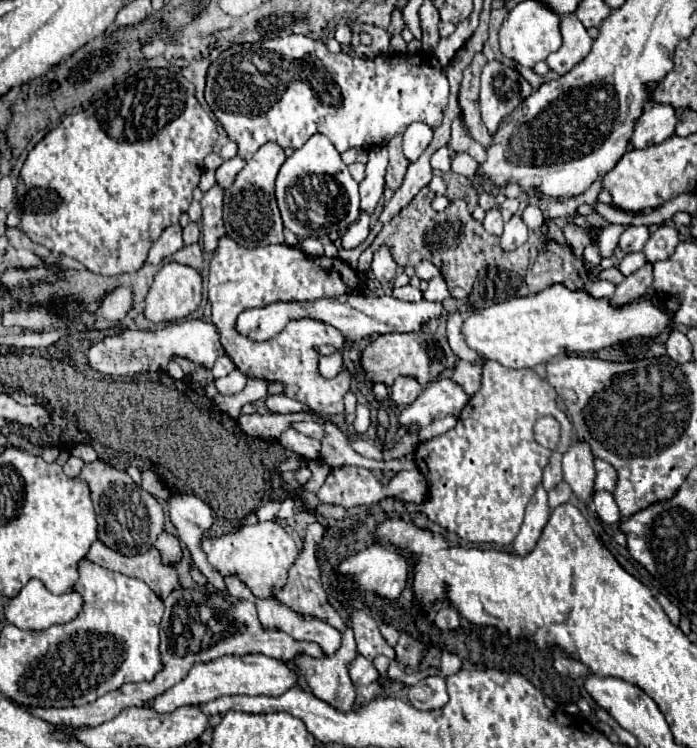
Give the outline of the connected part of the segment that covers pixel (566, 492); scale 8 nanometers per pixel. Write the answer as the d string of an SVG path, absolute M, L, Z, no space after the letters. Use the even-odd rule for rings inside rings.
M562 480L556 488L548 490L548 504L550 504L550 508L554 510L556 506L560 506L560 504L568 502L568 500L570 500L570 496L572 496L572 490L570 490L570 486Z

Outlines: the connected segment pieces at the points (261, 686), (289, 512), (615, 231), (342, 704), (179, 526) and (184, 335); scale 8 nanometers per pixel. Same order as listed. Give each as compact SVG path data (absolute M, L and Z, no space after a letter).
M244 654L244 656L222 656L212 662L200 662L190 668L186 678L174 684L170 690L160 694L158 698L150 700L148 706L158 714L174 712L180 706L188 704L206 704L220 696L234 696L234 694L250 694L250 696L280 696L288 688L296 684L296 672L288 668L286 662L268 658L264 654Z
M294 497L285 498L282 501L282 508L280 508L280 512L276 514L276 520L288 520L290 516L294 516L295 514L295 499Z
M586 226L586 234L590 238L594 238L598 242L598 248L600 248L600 254L604 258L610 258L616 250L616 244L618 244L618 238L620 234L626 230L626 226L606 226L606 228L596 228L596 226Z
M350 626L344 628L342 632L342 646L338 648L338 652L334 656L326 656L326 658L310 658L308 654L298 654L298 658L294 658L294 666L298 668L298 672L302 674L302 678L306 680L306 684L310 686L312 694L324 702L328 702L330 706L348 712L356 700L356 690L354 684L350 680L350 664L356 660L356 640L354 640L354 630Z
M172 496L170 502L170 518L172 524L178 530L180 540L186 544L186 548L192 554L194 564L200 568L200 572L210 580L216 592L224 594L226 598L230 596L224 584L224 578L208 564L206 554L200 550L200 536L214 524L214 512L212 508L196 498L196 496Z
M186 320L178 324L168 324L164 330L148 332L148 330L124 330L116 336L106 336L104 340L96 342L88 350L90 366L102 374L110 376L126 376L144 370L166 370L166 364L172 356L182 356L202 366L212 368L216 358L224 354L224 348L218 340L218 332L210 322L202 320Z

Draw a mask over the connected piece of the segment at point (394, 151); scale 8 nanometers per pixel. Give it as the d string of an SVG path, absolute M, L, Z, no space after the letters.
M394 136L388 142L388 152L390 152L390 164L386 172L386 184L388 186L398 186L404 180L406 168L410 166L410 160L402 154L402 136Z

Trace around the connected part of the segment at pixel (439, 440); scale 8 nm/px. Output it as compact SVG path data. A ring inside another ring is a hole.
M486 360L482 386L464 406L458 424L450 432L420 444L414 452L430 492L422 504L406 504L408 512L426 514L462 542L512 544L522 526L526 504L552 454L532 434L536 420L548 414L562 426L558 452L566 452L572 442L572 424L558 408L556 390L532 370L510 370Z

